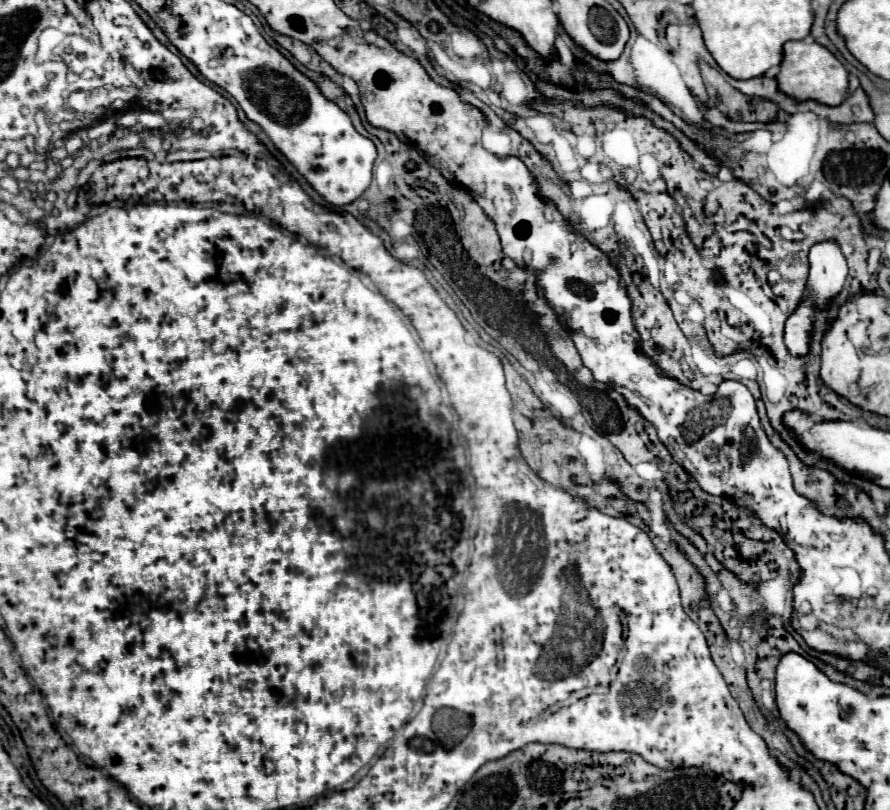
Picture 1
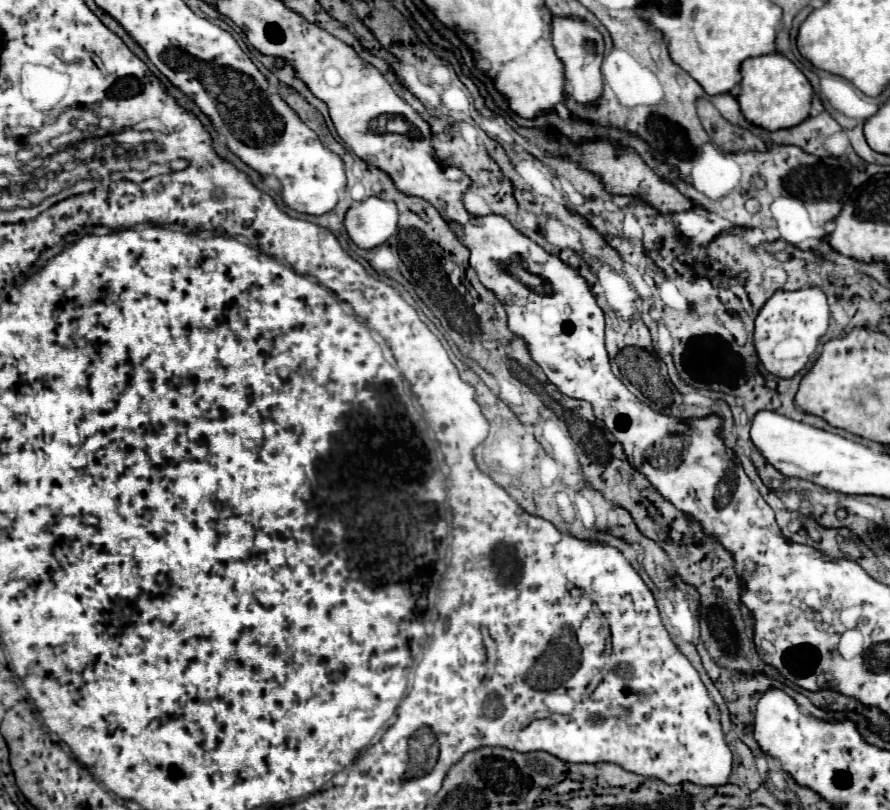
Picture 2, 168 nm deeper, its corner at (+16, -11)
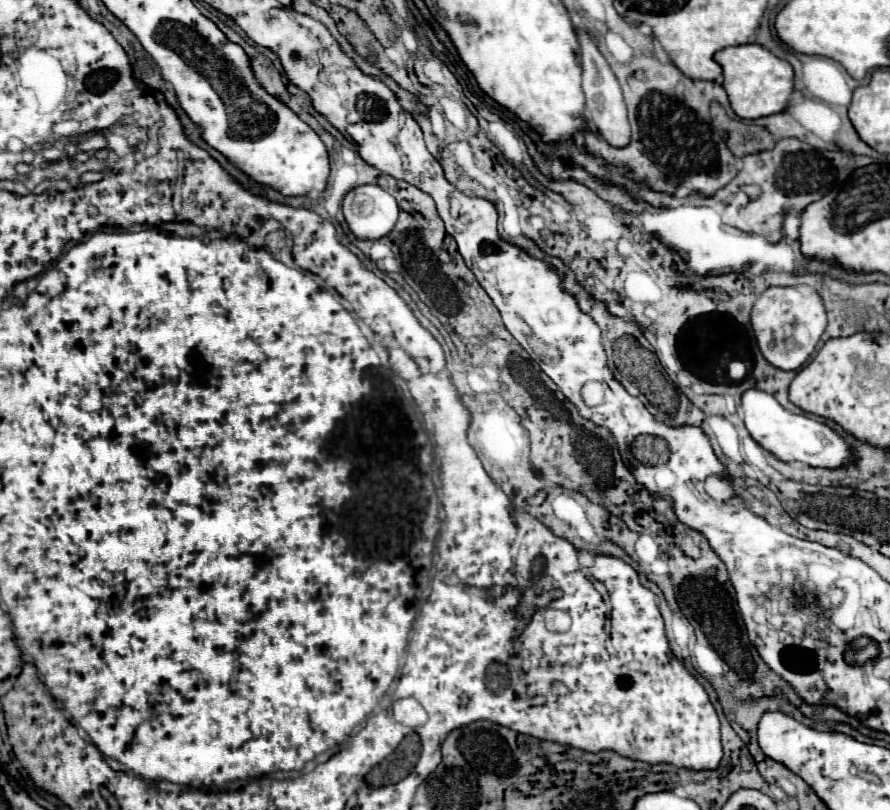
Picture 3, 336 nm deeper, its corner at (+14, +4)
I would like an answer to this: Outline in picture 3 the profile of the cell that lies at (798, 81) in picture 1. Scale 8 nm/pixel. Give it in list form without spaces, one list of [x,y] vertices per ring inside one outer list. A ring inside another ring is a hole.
[[[758,43],[726,47],[714,57],[724,69],[724,89],[734,113],[742,119],[758,119],[784,111],[794,93],[794,67]]]

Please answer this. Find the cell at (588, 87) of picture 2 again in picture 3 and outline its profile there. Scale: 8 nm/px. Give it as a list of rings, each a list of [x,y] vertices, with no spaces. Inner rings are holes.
[[[576,29],[576,37],[578,37],[578,43],[580,43],[582,89],[584,89],[584,95],[586,95],[586,115],[588,115],[588,121],[602,133],[602,137],[612,147],[624,147],[630,141],[630,125],[628,125],[628,119],[626,119],[626,107],[624,107],[620,85],[618,85],[610,65],[602,57],[600,49],[592,41],[592,37],[586,31],[582,31],[582,29]]]

